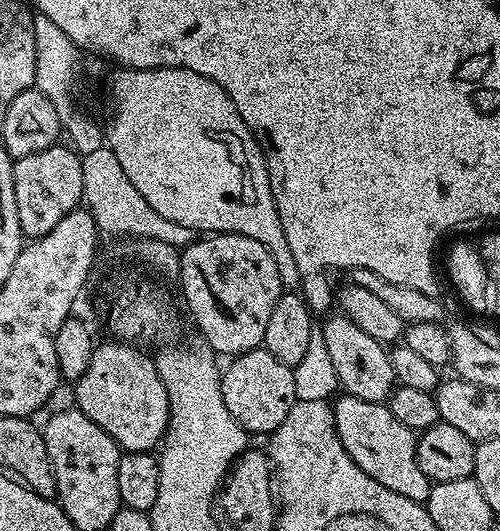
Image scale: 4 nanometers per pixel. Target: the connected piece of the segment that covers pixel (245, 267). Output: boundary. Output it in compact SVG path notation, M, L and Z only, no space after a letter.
M214 233L193 240L197 241L180 250L179 282L185 305L197 324L196 332L225 359L262 348L271 311L275 311L283 292L271 251L247 235L234 233Z

